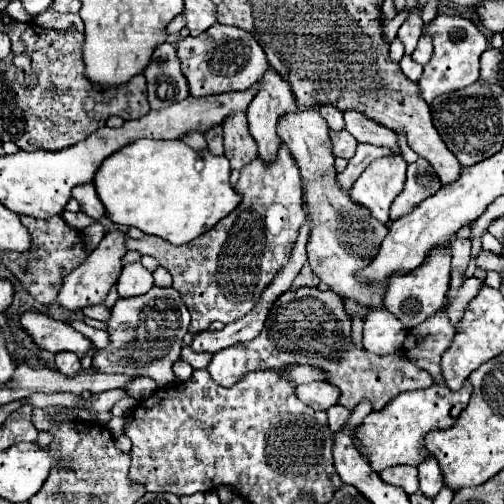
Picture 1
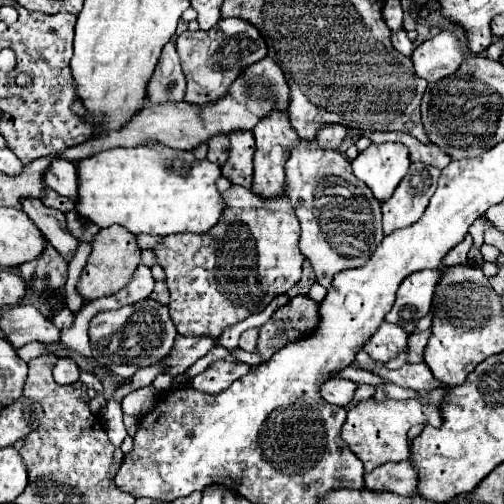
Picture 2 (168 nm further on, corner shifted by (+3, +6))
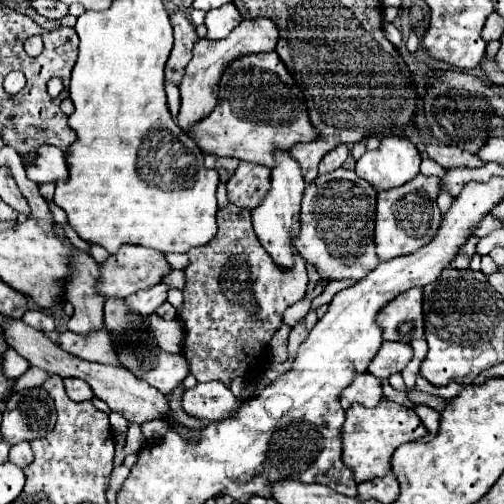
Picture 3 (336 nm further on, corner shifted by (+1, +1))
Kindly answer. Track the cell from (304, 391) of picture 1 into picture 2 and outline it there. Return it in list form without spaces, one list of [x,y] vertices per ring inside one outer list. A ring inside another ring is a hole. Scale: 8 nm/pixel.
[[[333,378],[333,380],[327,380],[327,382],[321,384],[321,398],[329,404],[345,406],[353,398],[355,388],[357,388],[357,384],[351,382],[351,380]]]

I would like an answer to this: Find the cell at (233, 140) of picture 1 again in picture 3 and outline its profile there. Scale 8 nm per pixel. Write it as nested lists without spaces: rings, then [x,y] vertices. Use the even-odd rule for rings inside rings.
[[[241,161],[239,169],[227,183],[229,201],[233,201],[237,207],[253,211],[253,207],[265,199],[265,191],[269,191],[269,175],[269,167]]]

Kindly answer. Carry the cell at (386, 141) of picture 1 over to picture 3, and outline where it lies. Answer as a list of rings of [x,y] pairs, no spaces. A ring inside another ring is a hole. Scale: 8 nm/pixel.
[[[427,145],[425,155],[437,161],[441,167],[481,167],[483,161],[477,155],[469,155],[469,151],[461,151],[461,147],[445,147],[445,145]]]

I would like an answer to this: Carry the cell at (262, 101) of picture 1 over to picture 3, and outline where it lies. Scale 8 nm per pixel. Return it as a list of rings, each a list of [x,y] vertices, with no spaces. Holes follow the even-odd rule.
[[[275,151],[275,169],[271,175],[271,191],[263,199],[263,203],[251,211],[253,217],[253,229],[265,247],[265,251],[271,255],[271,259],[277,263],[281,269],[293,269],[293,255],[295,247],[291,243],[293,235],[299,231],[299,205],[305,189],[305,181],[301,177],[301,167],[299,163],[287,153],[287,151]]]

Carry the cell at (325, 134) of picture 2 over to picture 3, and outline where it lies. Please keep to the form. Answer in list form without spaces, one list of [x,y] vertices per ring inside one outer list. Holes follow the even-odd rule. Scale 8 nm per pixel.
[[[347,145],[335,147],[333,151],[329,151],[329,153],[321,159],[321,163],[319,163],[319,173],[329,173],[329,171],[335,171],[335,169],[343,167],[347,155],[349,155]]]

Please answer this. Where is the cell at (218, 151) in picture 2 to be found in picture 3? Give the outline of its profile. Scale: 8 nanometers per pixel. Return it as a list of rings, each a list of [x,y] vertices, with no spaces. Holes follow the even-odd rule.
[[[219,157],[217,159],[217,167],[215,169],[217,169],[217,173],[219,173],[223,183],[227,183],[231,179],[231,175],[237,169],[237,165],[239,165],[239,159],[233,159],[233,157]]]

